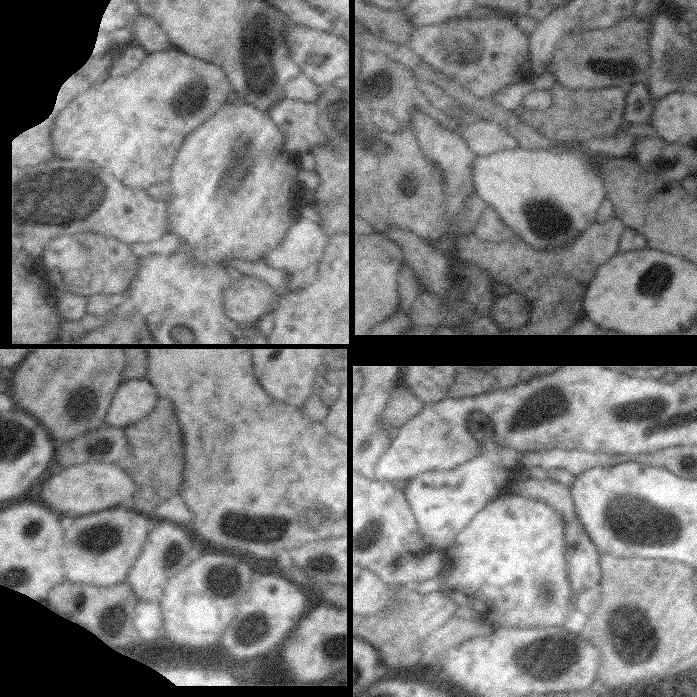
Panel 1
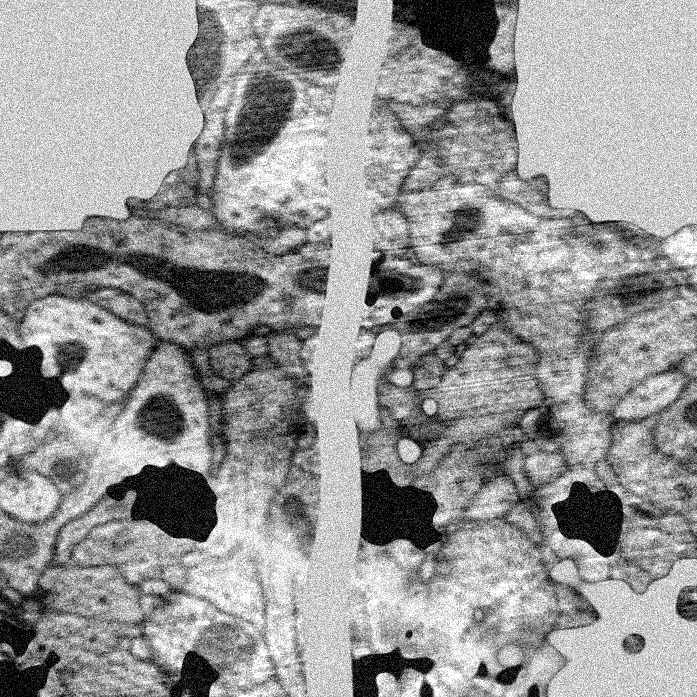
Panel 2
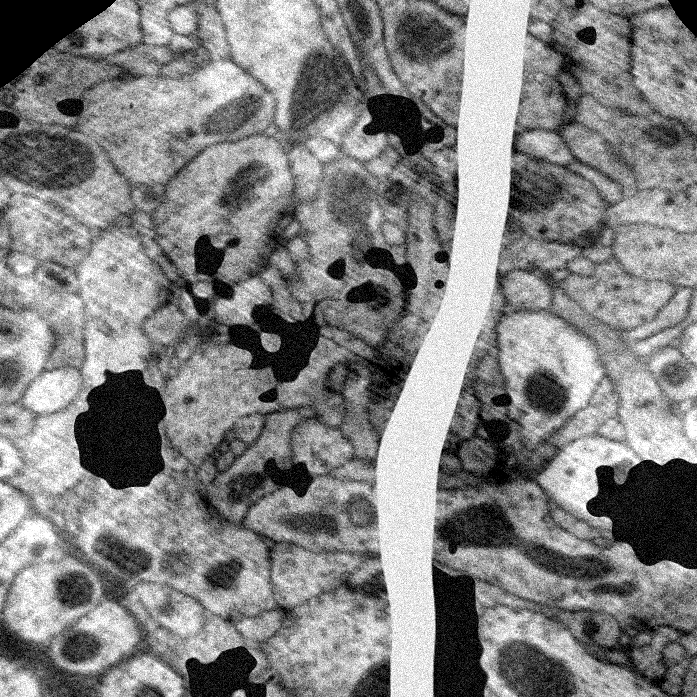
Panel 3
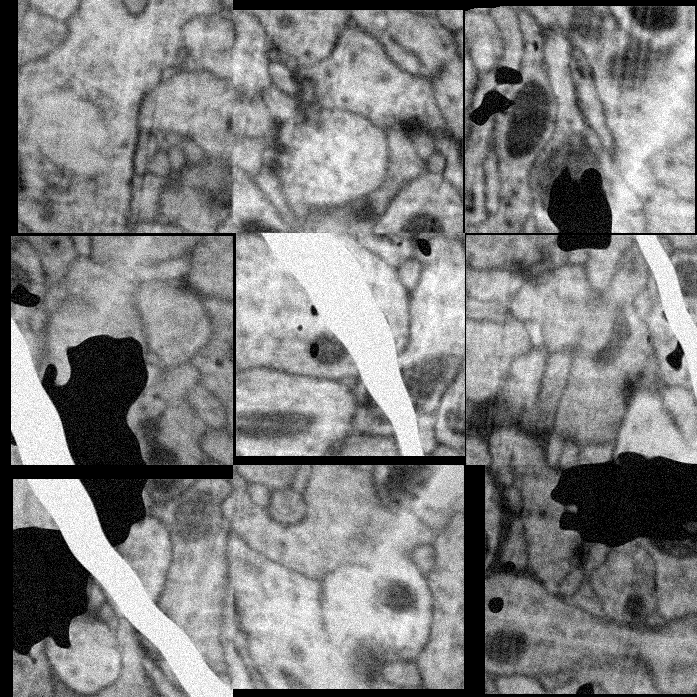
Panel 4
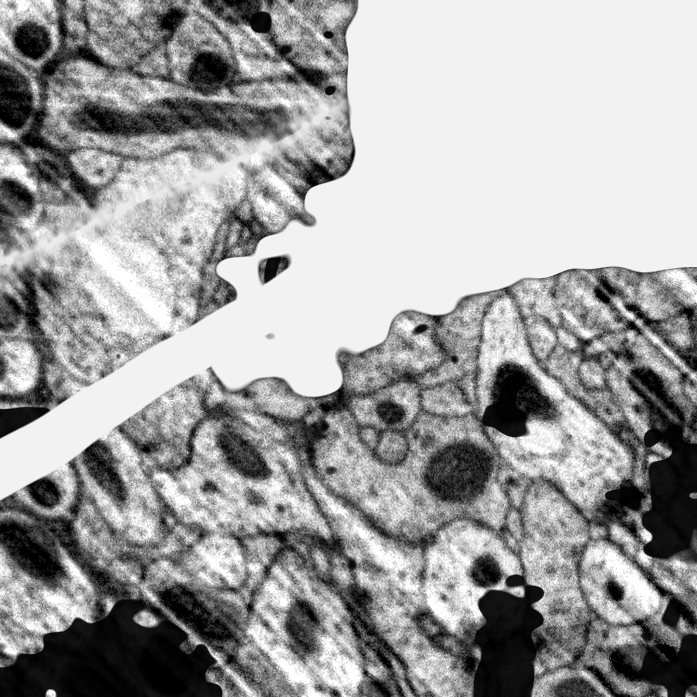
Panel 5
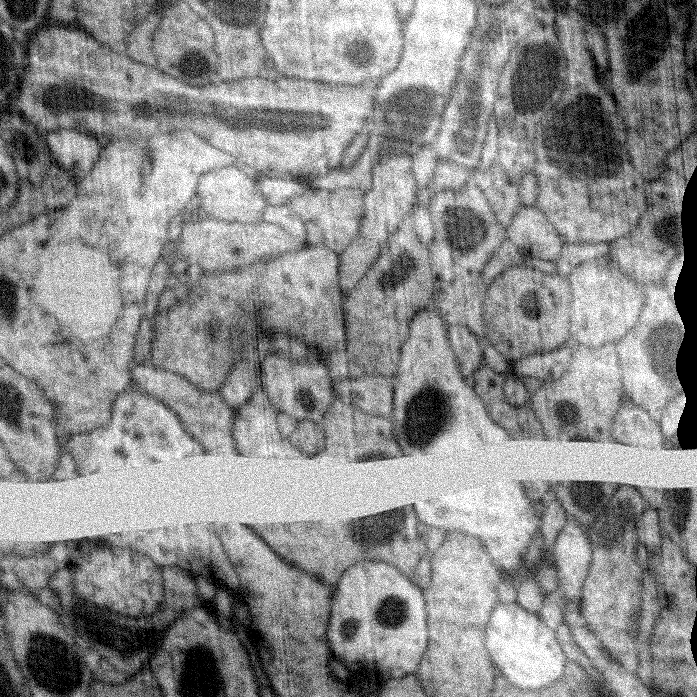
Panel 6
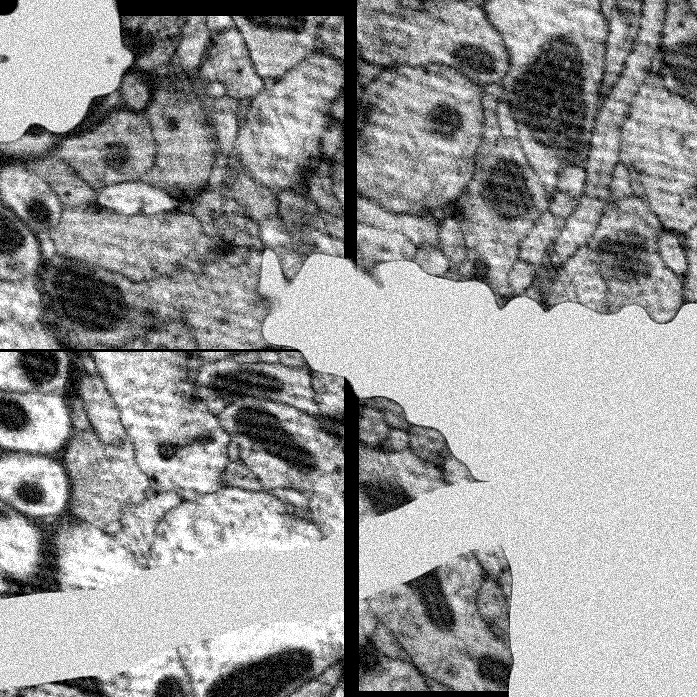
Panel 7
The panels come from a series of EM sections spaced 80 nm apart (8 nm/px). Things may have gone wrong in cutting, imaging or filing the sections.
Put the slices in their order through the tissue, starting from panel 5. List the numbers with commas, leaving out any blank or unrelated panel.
5, 6, 4, 1, 3, 2, 7

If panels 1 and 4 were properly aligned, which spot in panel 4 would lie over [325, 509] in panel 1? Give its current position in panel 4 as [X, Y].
[54, 214]

